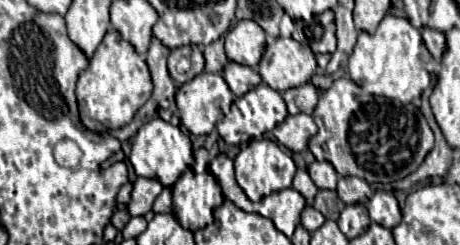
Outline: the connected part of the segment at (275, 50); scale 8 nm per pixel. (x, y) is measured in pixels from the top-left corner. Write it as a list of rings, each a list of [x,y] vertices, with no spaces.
[[[275,38],[259,62],[263,82],[277,92],[285,92],[309,82],[315,72],[315,54],[311,48],[295,42],[293,38]]]

